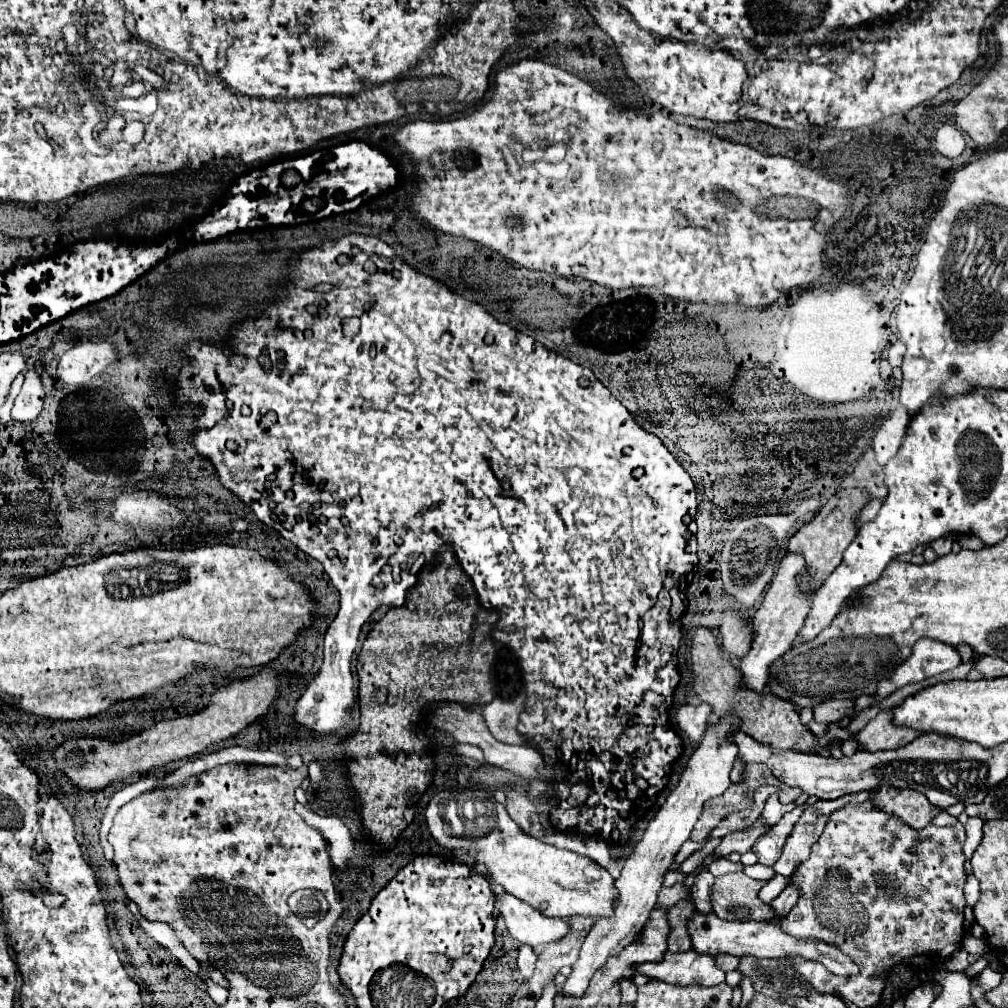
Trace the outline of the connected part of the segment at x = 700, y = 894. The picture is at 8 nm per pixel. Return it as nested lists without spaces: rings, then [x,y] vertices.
[[[700,873],[696,879],[694,879],[694,885],[692,885],[692,901],[696,905],[696,909],[700,913],[704,911],[712,911],[710,907],[710,889],[712,889],[712,883],[714,883],[714,875],[712,873]]]

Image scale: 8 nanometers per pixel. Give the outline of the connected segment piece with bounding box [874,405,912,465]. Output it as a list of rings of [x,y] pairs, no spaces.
[[[902,405],[890,417],[884,419],[884,423],[874,435],[874,451],[876,451],[878,463],[886,465],[886,461],[896,455],[910,419],[912,419],[910,413]]]

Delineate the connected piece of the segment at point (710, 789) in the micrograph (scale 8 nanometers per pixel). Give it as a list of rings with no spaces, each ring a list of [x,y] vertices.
[[[726,717],[720,721],[720,725],[706,731],[702,743],[696,747],[696,751],[688,759],[686,769],[684,769],[676,789],[670,791],[664,805],[648,821],[648,827],[642,833],[642,839],[634,845],[632,855],[624,861],[620,877],[614,883],[618,889],[614,913],[612,913],[612,917],[598,919],[594,923],[594,927],[590,929],[590,933],[586,935],[582,949],[580,949],[580,957],[572,965],[572,973],[566,979],[564,987],[560,989],[562,995],[566,995],[570,999],[582,997],[586,993],[588,983],[594,977],[594,973],[610,957],[616,957],[618,951],[622,951],[626,945],[630,945],[634,941],[634,937],[638,935],[638,931],[642,931],[642,927],[646,925],[648,915],[654,909],[656,895],[662,887],[664,873],[668,871],[668,867],[670,867],[674,855],[678,853],[678,849],[682,847],[682,843],[686,839],[690,839],[690,831],[702,811],[704,801],[722,795],[730,787],[730,769],[738,755],[738,747],[730,745],[726,741],[726,737],[736,731],[736,725],[738,725],[738,719]]]

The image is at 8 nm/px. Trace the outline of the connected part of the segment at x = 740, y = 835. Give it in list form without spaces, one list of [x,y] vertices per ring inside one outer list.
[[[756,821],[752,827],[738,831],[738,833],[728,833],[722,837],[720,845],[710,853],[710,857],[728,857],[730,853],[748,853],[750,847],[754,845],[756,837],[760,837],[768,827],[760,821]]]

